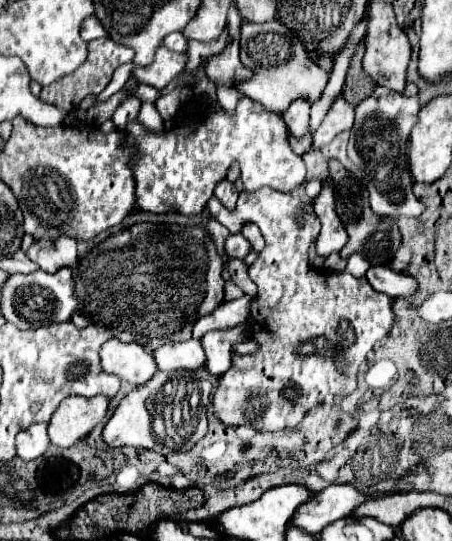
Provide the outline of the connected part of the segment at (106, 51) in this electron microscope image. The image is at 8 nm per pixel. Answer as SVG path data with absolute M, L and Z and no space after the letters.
M105 39L105 41L91 41L89 45L89 57L87 57L87 61L85 61L85 65L81 65L81 69L77 69L77 73L71 73L69 77L63 77L61 81L55 81L53 85L47 85L47 87L43 87L41 89L41 101L45 101L45 103L53 103L53 105L57 105L59 109L65 109L65 111L71 111L71 109L75 109L77 107L77 103L81 101L81 99L85 99L87 95L97 95L97 93L101 93L107 85L109 85L109 81L111 81L111 77L113 77L113 71L119 67L119 65L123 65L123 63L133 63L133 57L135 57L135 51L133 49L129 49L129 47L125 47L125 45L117 45L113 39Z

